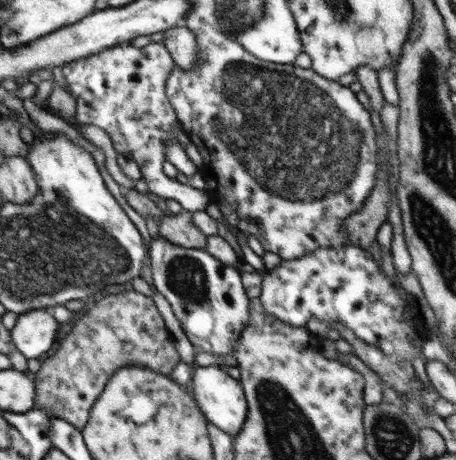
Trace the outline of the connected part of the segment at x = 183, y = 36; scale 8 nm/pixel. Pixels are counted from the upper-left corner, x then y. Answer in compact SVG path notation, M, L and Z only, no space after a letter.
M178 25L164 31L162 42L173 61L182 70L193 71L197 63L197 40L195 34L185 25Z

